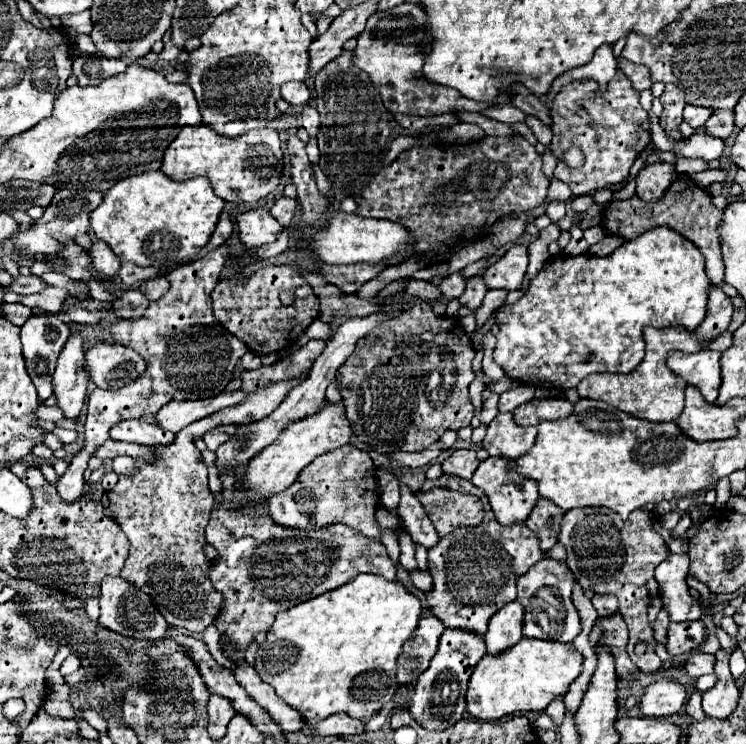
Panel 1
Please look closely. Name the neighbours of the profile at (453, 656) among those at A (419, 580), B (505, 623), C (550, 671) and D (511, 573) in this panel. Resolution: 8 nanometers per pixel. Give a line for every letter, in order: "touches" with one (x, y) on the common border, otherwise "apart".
A: apart
B: touches (484, 643)
C: touches (468, 681)
D: touches (464, 629)

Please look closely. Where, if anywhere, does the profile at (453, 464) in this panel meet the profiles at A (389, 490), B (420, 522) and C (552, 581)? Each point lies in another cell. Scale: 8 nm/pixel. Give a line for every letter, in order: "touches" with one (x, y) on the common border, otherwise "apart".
A: apart
B: apart
C: apart

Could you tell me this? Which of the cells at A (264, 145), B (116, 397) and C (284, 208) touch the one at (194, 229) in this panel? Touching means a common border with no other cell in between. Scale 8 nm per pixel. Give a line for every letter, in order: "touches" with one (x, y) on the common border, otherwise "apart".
A: touches (190, 179)
B: touches (174, 266)
C: apart

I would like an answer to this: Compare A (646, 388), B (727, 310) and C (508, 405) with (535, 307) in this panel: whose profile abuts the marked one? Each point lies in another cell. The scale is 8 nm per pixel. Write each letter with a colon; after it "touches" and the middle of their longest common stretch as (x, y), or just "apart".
A: touches (644, 351)
B: touches (706, 307)
C: touches (528, 384)

